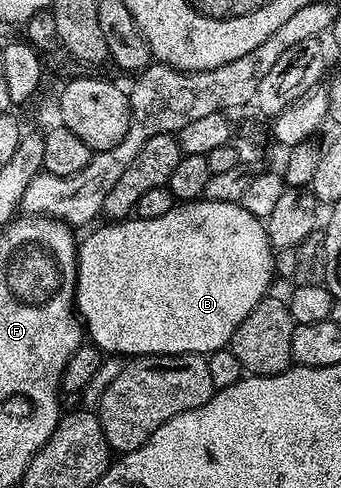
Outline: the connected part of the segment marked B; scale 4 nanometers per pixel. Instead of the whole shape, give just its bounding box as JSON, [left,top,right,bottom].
[74,198,274,357]

